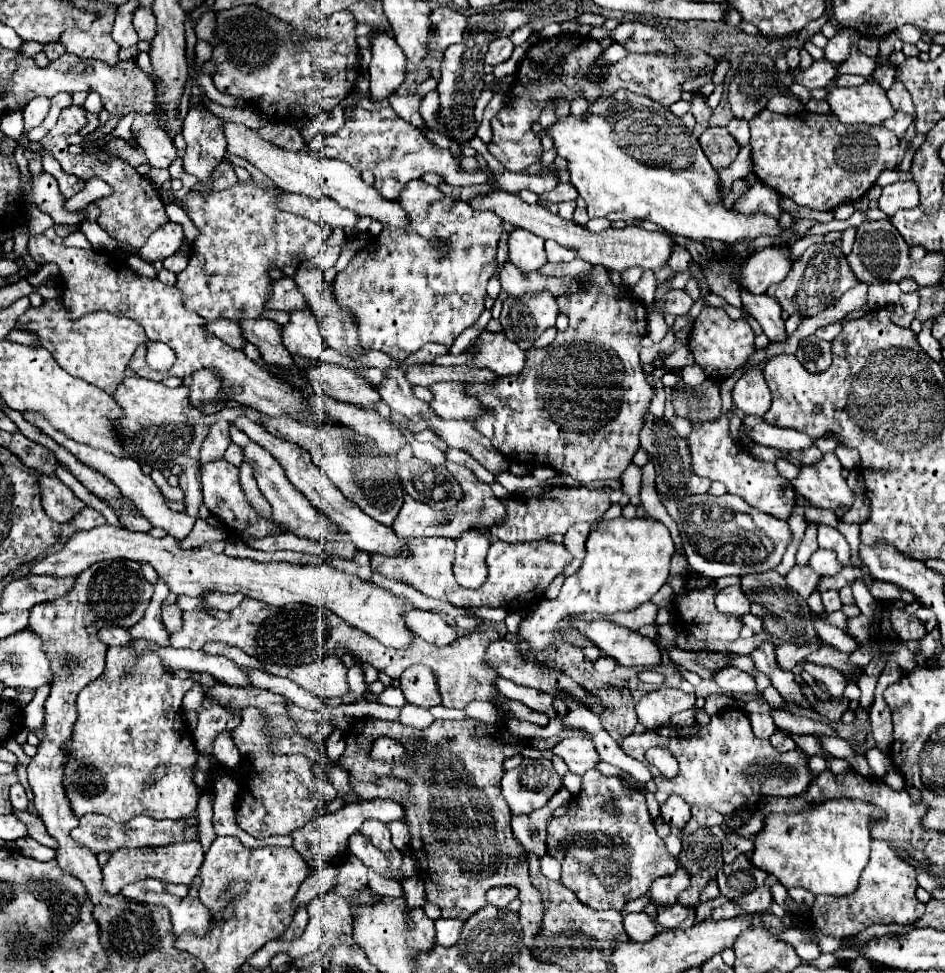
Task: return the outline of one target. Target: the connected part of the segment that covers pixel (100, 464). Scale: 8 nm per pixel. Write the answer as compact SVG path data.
M24 412L24 416L26 416L28 422L34 422L34 426L38 426L38 428L44 430L50 438L54 438L60 446L66 446L66 450L70 450L72 454L76 454L76 458L80 458L86 466L92 466L94 470L98 470L100 474L104 474L106 478L110 478L110 480L120 488L120 492L122 492L126 498L130 498L130 500L136 504L136 508L138 508L154 526L164 528L170 536L174 536L174 538L178 538L178 540L184 540L184 538L190 534L190 530L192 530L192 526L194 526L194 518L188 516L188 514L172 512L172 510L166 506L164 496L160 494L160 490L156 488L156 484L152 482L152 478L146 476L146 474L140 470L140 464L138 464L136 460L132 460L132 458L114 458L112 454L106 454L104 450L94 450L94 448L90 448L90 446L86 446L86 444L78 444L78 442L66 438L62 432L54 430L42 416L38 416L38 414L34 414L34 412Z

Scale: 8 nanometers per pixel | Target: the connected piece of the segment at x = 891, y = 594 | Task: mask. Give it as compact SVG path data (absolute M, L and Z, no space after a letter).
M878 580L870 586L870 592L874 598L880 598L884 602L896 602L896 600L902 600L904 604L918 602L918 598L914 594L910 594L908 590L902 590L900 586L890 586L890 584L884 584Z

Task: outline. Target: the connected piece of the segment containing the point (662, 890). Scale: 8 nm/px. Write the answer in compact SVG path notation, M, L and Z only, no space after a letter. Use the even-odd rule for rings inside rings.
M678 868L670 876L656 878L652 882L652 888L650 888L654 904L658 904L658 902L666 902L666 904L678 902L678 894L682 890L686 890L688 886L690 886L690 874L684 868Z

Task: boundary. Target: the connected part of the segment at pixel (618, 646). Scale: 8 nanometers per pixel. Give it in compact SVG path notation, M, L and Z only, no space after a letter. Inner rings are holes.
M574 620L574 628L578 628L594 646L598 646L604 654L612 656L622 666L638 666L638 668L654 668L660 666L660 650L658 646L632 632L624 626L618 626L610 620Z

